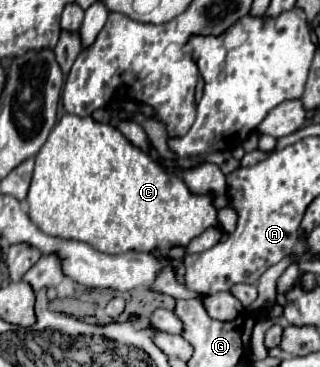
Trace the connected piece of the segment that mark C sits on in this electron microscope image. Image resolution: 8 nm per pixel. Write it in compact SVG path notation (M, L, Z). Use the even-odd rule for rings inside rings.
M69 113L53 127L47 143L37 153L27 195L29 219L43 233L83 241L103 253L125 253L125 249L149 253L155 249L169 251L173 247L187 247L191 239L199 237L209 227L221 227L213 199L213 193L193 195L181 177L165 171L149 155L133 147L113 125L95 123L91 117Z

